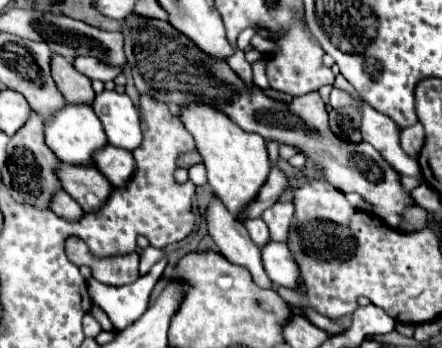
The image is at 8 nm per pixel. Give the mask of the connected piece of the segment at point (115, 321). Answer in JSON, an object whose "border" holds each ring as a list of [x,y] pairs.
{"border":[[[162,257],[144,277],[138,277],[132,285],[126,287],[110,287],[102,285],[96,279],[88,279],[88,291],[96,305],[104,309],[104,313],[110,317],[112,325],[122,331],[128,325],[132,325],[146,309],[150,301],[150,293],[156,285],[156,281],[162,277],[162,271],[168,263],[168,257]]]}

